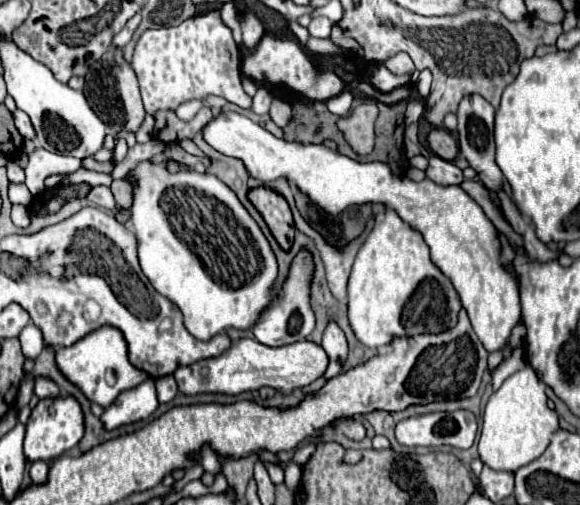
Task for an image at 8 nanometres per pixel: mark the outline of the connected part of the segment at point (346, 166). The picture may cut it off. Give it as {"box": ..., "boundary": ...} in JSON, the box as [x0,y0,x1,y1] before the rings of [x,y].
{"box":[202,113,520,351],"boundary":[[[220,113],[202,129],[202,135],[220,155],[240,159],[246,171],[262,183],[288,177],[330,215],[338,215],[346,207],[362,203],[384,203],[394,209],[422,233],[430,247],[432,263],[452,281],[482,345],[488,351],[496,351],[508,341],[510,329],[520,321],[518,283],[502,259],[502,243],[496,227],[462,187],[444,187],[428,179],[414,183],[406,177],[392,175],[384,163],[358,163],[338,155],[326,145],[288,143],[276,139],[240,113]]]}

